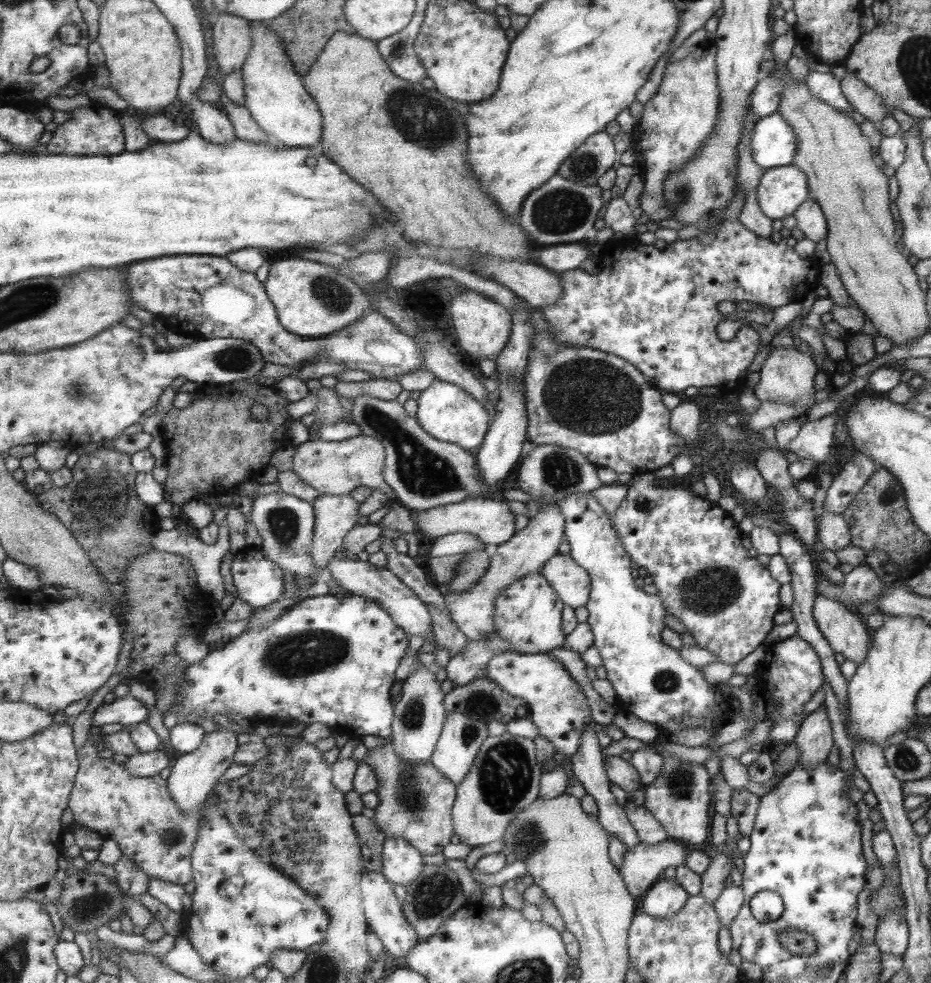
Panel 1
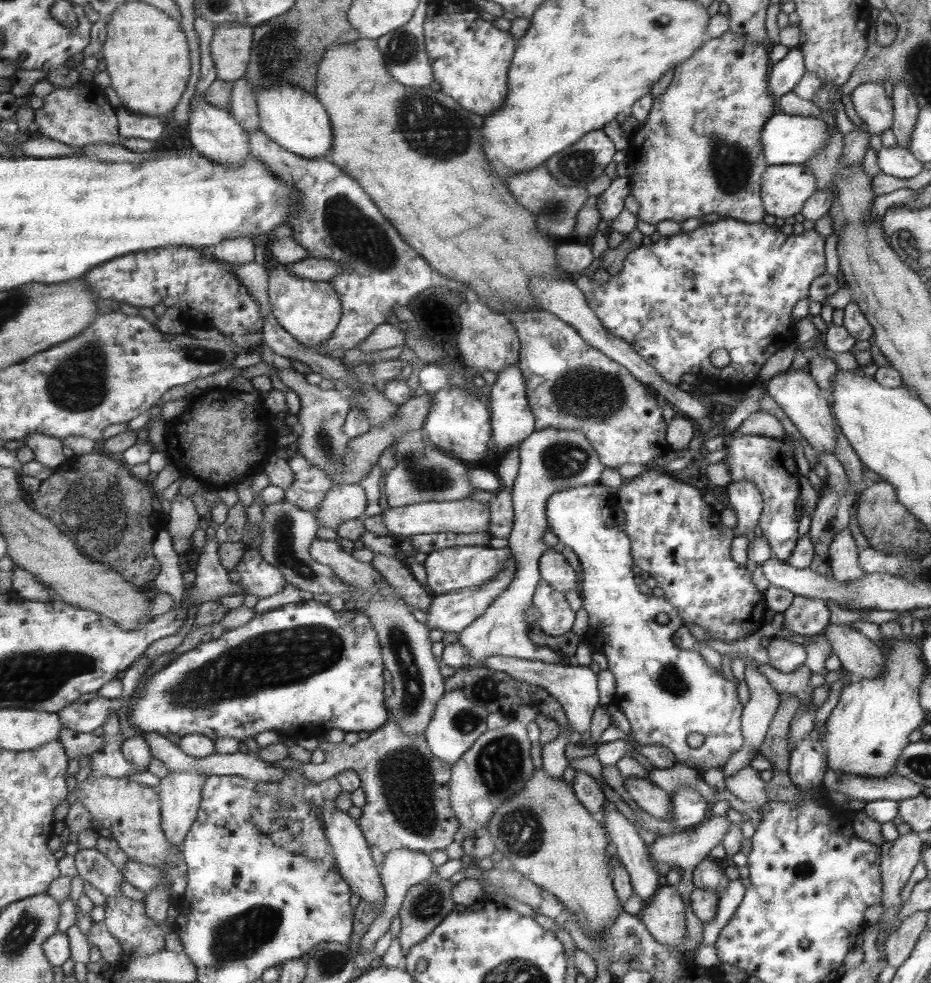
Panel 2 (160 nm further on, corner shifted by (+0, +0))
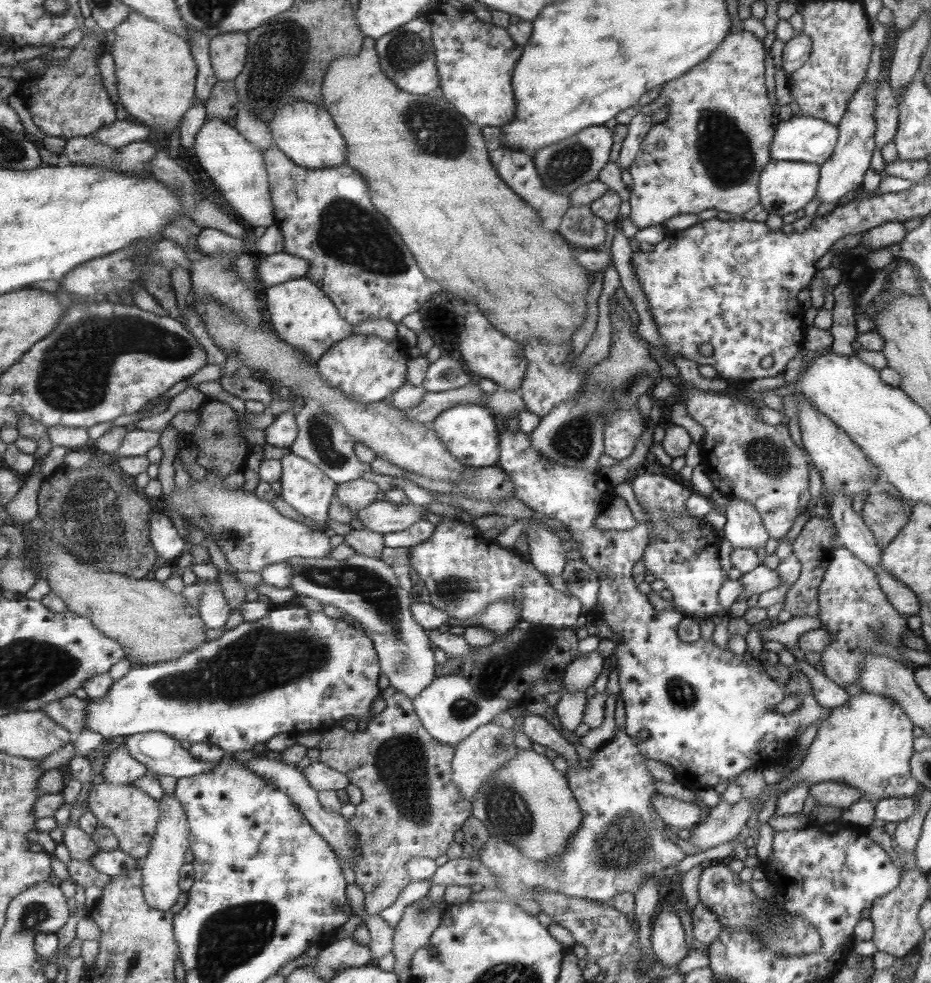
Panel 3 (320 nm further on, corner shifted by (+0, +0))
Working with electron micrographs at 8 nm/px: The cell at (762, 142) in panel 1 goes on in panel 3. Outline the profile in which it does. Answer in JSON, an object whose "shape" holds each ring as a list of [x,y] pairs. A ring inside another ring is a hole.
{"shape":[[[794,113],[785,121],[778,121],[776,133],[773,135],[772,158],[785,162],[805,162],[815,165],[823,165],[832,156],[839,137],[839,127],[824,119],[809,117]]]}

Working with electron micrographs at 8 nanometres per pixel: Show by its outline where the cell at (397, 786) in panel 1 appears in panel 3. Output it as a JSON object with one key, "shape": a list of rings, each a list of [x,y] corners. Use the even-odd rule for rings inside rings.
{"shape":[[[389,686],[385,688],[385,690],[382,690],[381,698],[385,701],[385,709],[380,714],[375,715],[373,720],[367,722],[367,728],[364,731],[356,730],[353,732],[345,730],[345,728],[341,726],[333,727],[330,730],[323,732],[324,737],[318,747],[321,754],[319,760],[324,762],[323,764],[327,764],[329,768],[333,768],[333,770],[345,774],[351,779],[351,783],[354,786],[359,787],[363,793],[363,800],[356,806],[355,814],[348,821],[352,827],[352,831],[357,835],[358,840],[356,842],[356,869],[354,870],[356,876],[355,883],[365,894],[365,905],[363,909],[365,910],[365,914],[369,914],[369,916],[378,916],[379,912],[387,908],[387,906],[391,906],[391,904],[397,900],[399,892],[401,892],[409,882],[413,881],[405,868],[408,860],[415,857],[434,859],[437,858],[437,856],[441,856],[441,854],[445,854],[449,844],[456,841],[453,838],[455,828],[459,831],[461,825],[463,825],[467,818],[472,814],[469,802],[462,797],[460,790],[457,789],[456,784],[452,782],[452,758],[455,753],[454,747],[437,742],[436,739],[424,729],[424,725],[420,722],[419,716],[415,714],[415,708],[412,707],[412,702],[408,699],[407,695],[401,694],[401,692],[393,686]]]}

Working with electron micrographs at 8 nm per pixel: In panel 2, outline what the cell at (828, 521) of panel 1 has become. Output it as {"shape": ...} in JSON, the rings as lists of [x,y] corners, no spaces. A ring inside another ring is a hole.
{"shape":[[[847,529],[834,536],[828,550],[828,557],[832,577],[837,582],[853,582],[865,575],[859,563],[859,550]]]}

